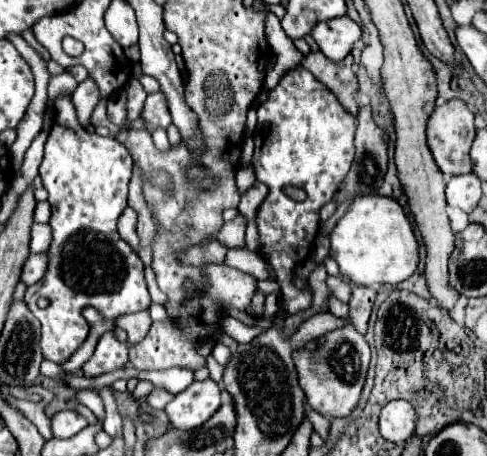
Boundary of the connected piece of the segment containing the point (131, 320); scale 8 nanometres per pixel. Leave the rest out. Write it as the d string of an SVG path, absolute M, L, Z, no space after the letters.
M143 310L143 312L137 312L137 314L119 316L119 318L115 320L115 326L127 330L127 334L129 334L127 344L131 346L131 344L139 342L141 338L145 338L145 334L149 332L149 326L151 326L151 318L149 318L147 310Z

